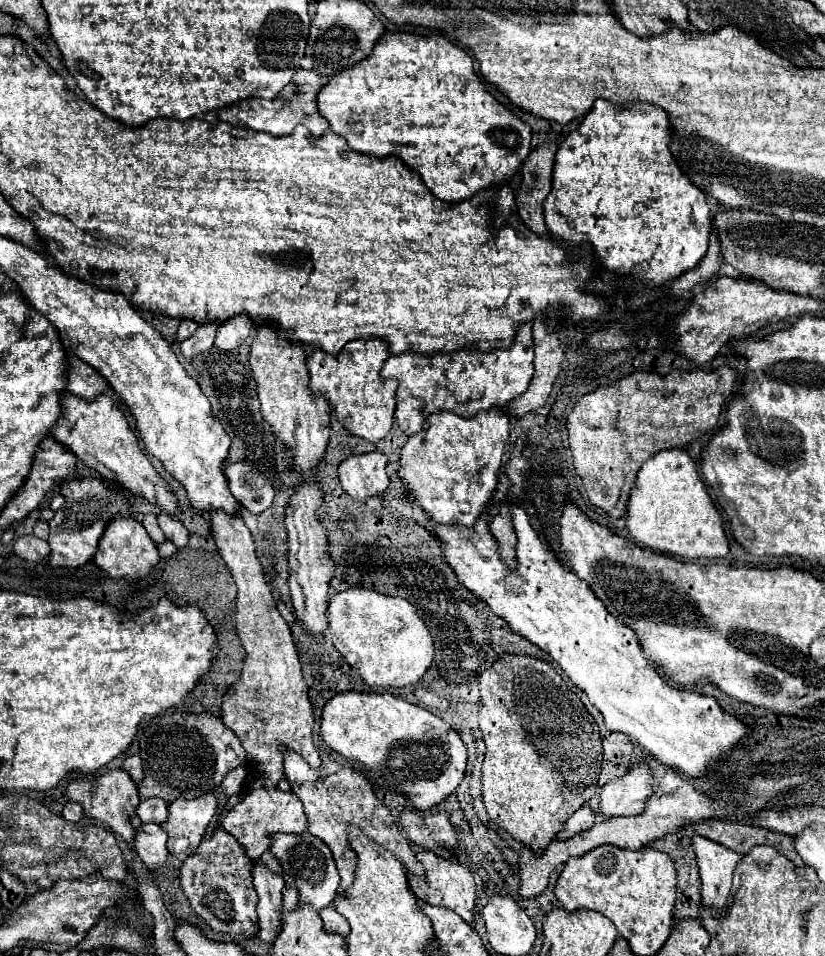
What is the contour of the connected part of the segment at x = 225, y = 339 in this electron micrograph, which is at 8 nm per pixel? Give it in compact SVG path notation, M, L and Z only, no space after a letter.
M237 315L235 319L229 319L229 323L223 323L217 329L213 347L217 351L233 351L251 335L251 329L253 329L253 321L247 315Z

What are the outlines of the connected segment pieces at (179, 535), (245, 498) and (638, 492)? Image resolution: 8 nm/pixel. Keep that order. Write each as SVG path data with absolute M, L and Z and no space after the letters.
M161 513L161 515L159 515L159 527L163 529L167 541L175 543L177 547L185 547L185 545L187 545L187 541L189 541L189 531L187 531L187 527L185 527L181 521L177 521L175 517L171 517L171 515L167 515L167 513Z
M247 463L225 465L223 473L231 495L243 505L245 511L263 513L273 503L271 481L263 473L253 471Z
M683 449L659 451L639 469L633 491L629 493L625 521L637 547L649 547L685 559L725 557L729 551L721 515L705 491L695 461Z

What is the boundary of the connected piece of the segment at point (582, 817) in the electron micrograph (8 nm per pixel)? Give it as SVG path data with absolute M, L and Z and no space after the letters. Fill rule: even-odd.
M581 807L579 811L575 811L565 821L565 829L561 833L557 833L557 839L569 839L571 835L589 829L593 823L595 823L595 813L591 809L587 809L587 807Z

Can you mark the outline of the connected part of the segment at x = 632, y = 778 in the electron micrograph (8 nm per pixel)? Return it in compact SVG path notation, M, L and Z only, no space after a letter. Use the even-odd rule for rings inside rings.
M639 763L625 777L609 781L601 791L597 811L599 819L641 813L647 797L651 795L651 783L653 779L647 763Z

